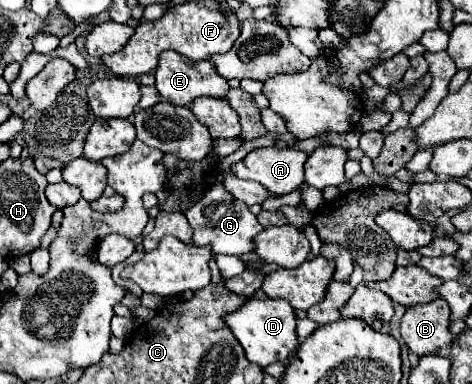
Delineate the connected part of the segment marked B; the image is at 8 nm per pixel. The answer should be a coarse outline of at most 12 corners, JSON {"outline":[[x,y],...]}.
{"outline":[[442,297],[406,309],[402,339],[418,357],[448,347]]}

